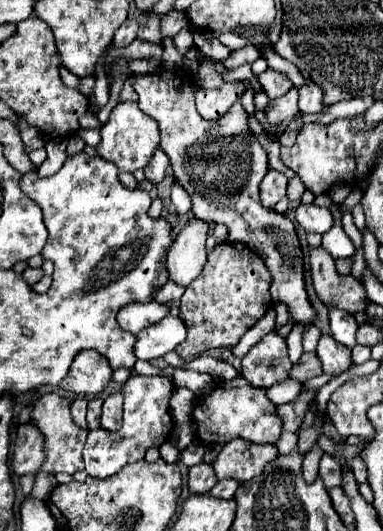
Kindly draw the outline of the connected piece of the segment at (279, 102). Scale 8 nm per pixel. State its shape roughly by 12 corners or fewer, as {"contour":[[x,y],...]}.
{"contour":[[298,90],[270,100],[264,116],[270,124],[290,122],[298,114]]}

